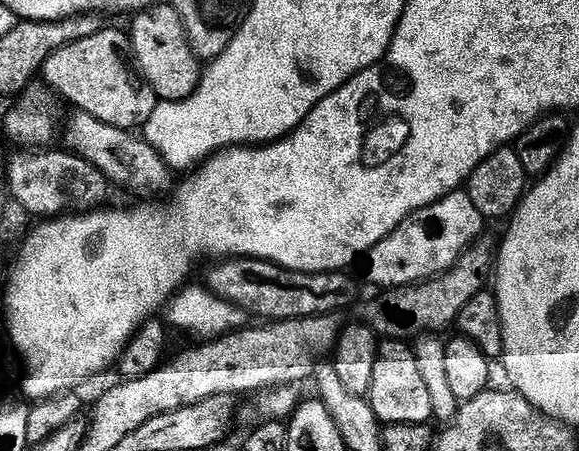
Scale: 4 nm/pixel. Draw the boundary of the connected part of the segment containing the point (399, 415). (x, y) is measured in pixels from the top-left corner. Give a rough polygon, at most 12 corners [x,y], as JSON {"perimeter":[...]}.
{"perimeter":[[402,339],[380,343],[371,409],[384,425],[433,417],[417,358]]}

